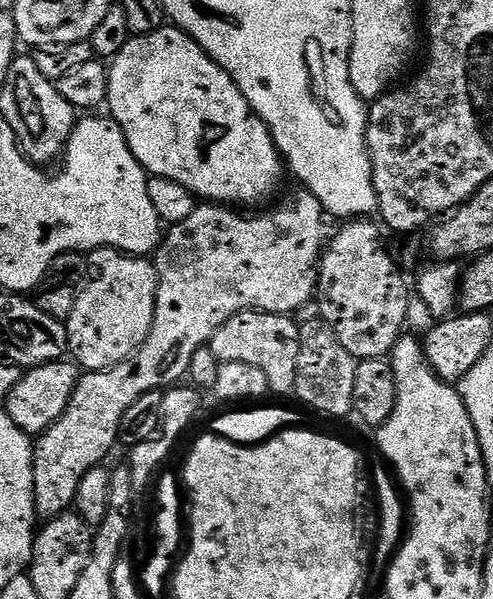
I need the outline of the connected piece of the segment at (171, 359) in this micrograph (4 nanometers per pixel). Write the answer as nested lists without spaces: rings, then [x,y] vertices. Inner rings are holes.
[[[304,187],[299,188],[299,193],[295,195],[291,201],[286,201],[283,205],[278,205],[275,209],[270,209],[267,213],[258,213],[255,217],[241,217],[239,210],[234,207],[227,207],[222,203],[202,203],[197,209],[192,211],[192,215],[188,215],[188,219],[184,219],[184,223],[179,225],[171,225],[165,230],[164,240],[159,244],[156,250],[156,256],[153,258],[155,269],[158,271],[158,294],[156,295],[156,311],[152,319],[152,327],[150,334],[146,336],[146,341],[139,349],[125,361],[118,365],[112,366],[111,369],[99,369],[97,371],[86,371],[78,378],[78,386],[72,391],[72,399],[68,403],[64,416],[51,425],[45,433],[41,434],[33,442],[34,447],[34,512],[39,518],[49,519],[59,517],[60,514],[67,512],[73,506],[76,499],[76,487],[80,487],[80,479],[84,479],[84,475],[90,469],[99,468],[103,464],[102,461],[110,453],[110,448],[116,445],[118,441],[118,428],[120,427],[120,419],[124,415],[124,411],[128,411],[128,407],[132,407],[132,403],[136,403],[136,399],[140,399],[140,395],[145,393],[156,393],[159,391],[169,390],[171,387],[177,386],[181,377],[185,378],[189,371],[189,364],[192,362],[192,355],[196,351],[207,348],[212,339],[212,335],[218,330],[222,324],[228,319],[232,319],[232,315],[244,313],[247,311],[257,311],[260,313],[285,313],[287,315],[297,314],[297,309],[301,305],[311,304],[312,298],[316,293],[318,283],[318,262],[320,254],[324,249],[324,237],[322,241],[322,217],[324,218],[324,210],[320,202],[316,199],[316,195],[312,195]]]

